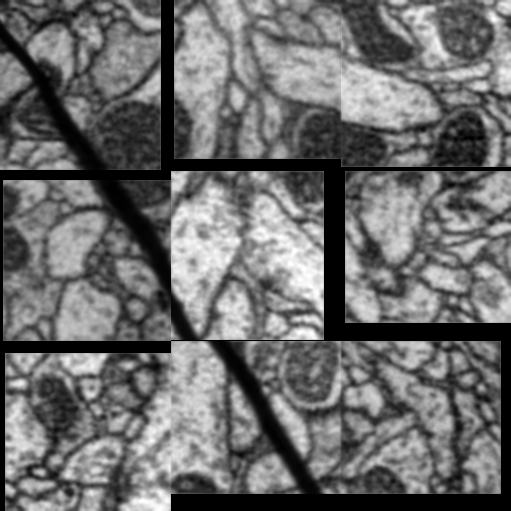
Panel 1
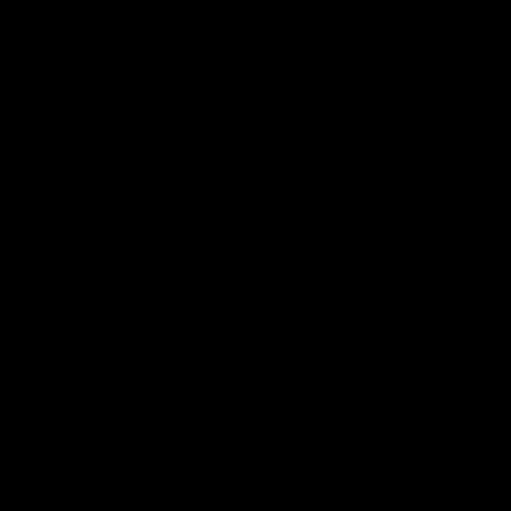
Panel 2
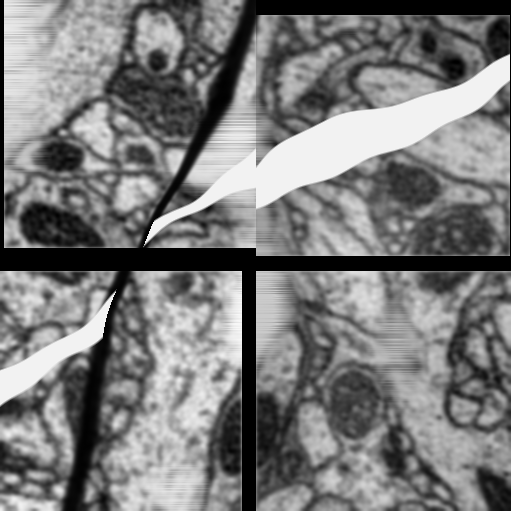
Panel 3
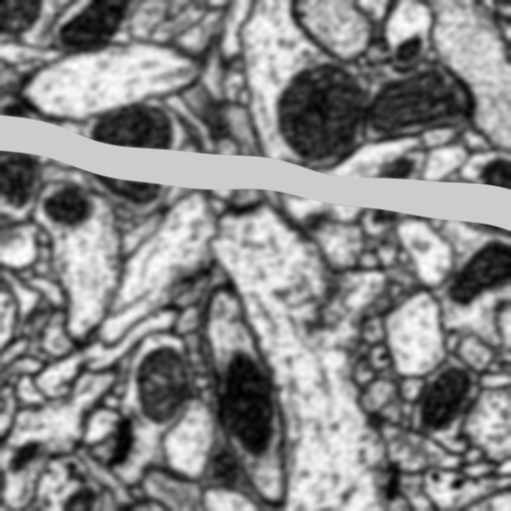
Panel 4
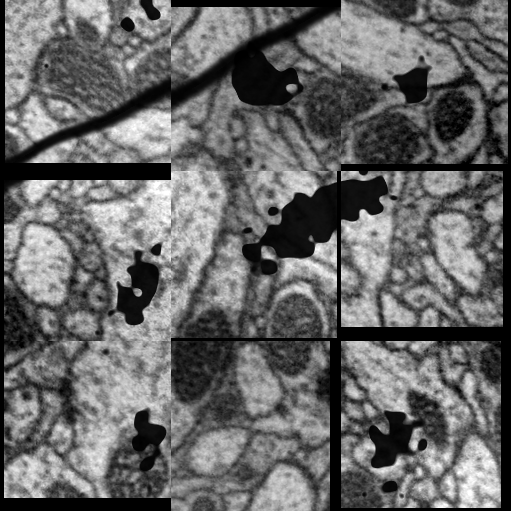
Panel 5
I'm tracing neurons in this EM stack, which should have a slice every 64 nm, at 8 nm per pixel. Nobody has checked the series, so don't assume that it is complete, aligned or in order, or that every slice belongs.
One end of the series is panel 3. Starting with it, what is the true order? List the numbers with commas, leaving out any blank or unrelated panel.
3, 5, 4, 1

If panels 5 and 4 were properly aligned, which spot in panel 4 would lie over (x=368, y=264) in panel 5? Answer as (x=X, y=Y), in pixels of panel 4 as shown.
(x=85, y=336)

